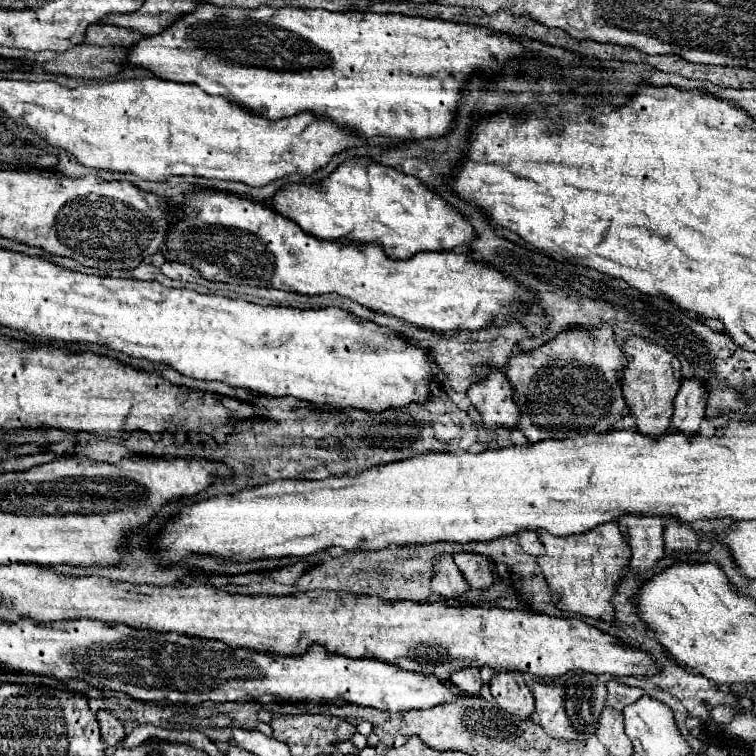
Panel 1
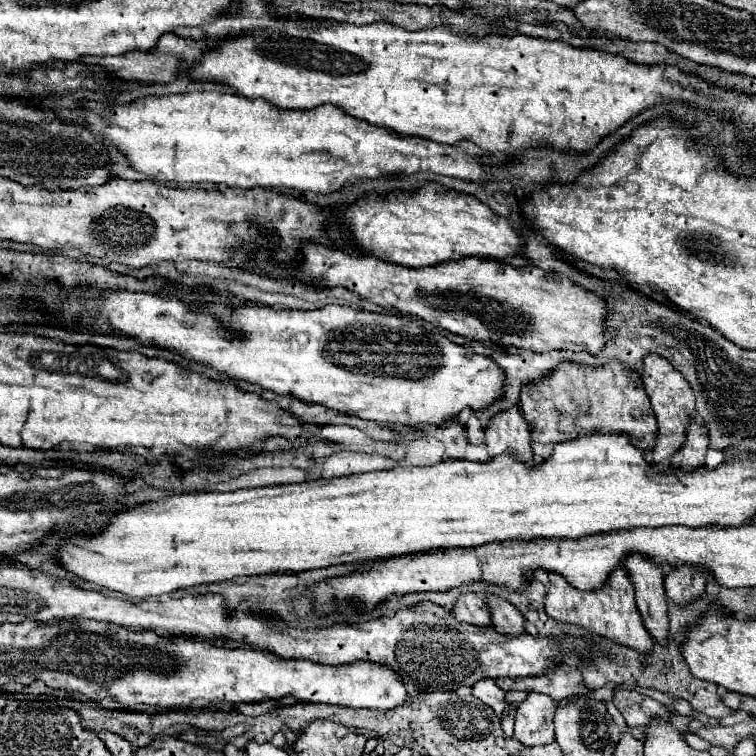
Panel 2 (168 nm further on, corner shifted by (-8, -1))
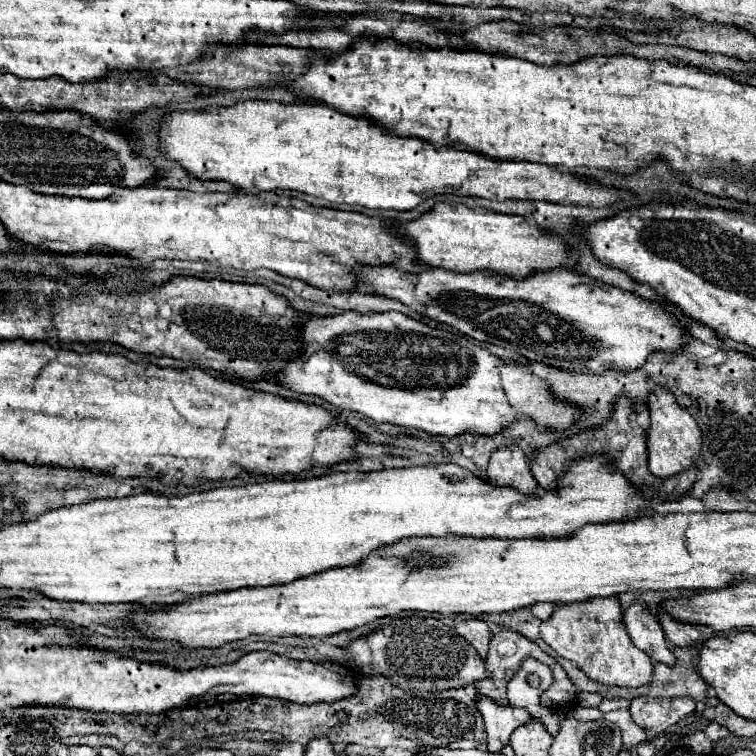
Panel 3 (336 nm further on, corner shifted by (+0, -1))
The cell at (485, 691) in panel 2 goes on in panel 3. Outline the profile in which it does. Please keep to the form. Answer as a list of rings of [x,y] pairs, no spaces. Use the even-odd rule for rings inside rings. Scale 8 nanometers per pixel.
[[[479,695],[475,701],[479,713],[485,721],[487,731],[487,749],[497,753],[505,743],[509,743],[509,735],[513,729],[517,729],[521,723],[527,723],[531,715],[525,709],[513,709],[509,705],[499,705],[491,697]]]

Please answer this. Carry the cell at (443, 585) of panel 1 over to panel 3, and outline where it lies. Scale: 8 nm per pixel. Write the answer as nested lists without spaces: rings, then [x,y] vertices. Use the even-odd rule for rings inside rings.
[[[477,617],[463,619],[463,621],[455,623],[455,631],[461,637],[465,637],[477,649],[477,653],[481,657],[487,655],[487,651],[489,651],[489,625],[487,625],[487,621],[477,619]]]

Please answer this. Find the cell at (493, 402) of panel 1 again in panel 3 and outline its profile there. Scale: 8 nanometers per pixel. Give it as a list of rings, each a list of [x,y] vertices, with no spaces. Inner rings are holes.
[[[511,443],[491,453],[487,465],[487,477],[497,485],[513,485],[523,493],[537,493],[537,481],[531,475],[531,467],[525,459],[525,453]]]

